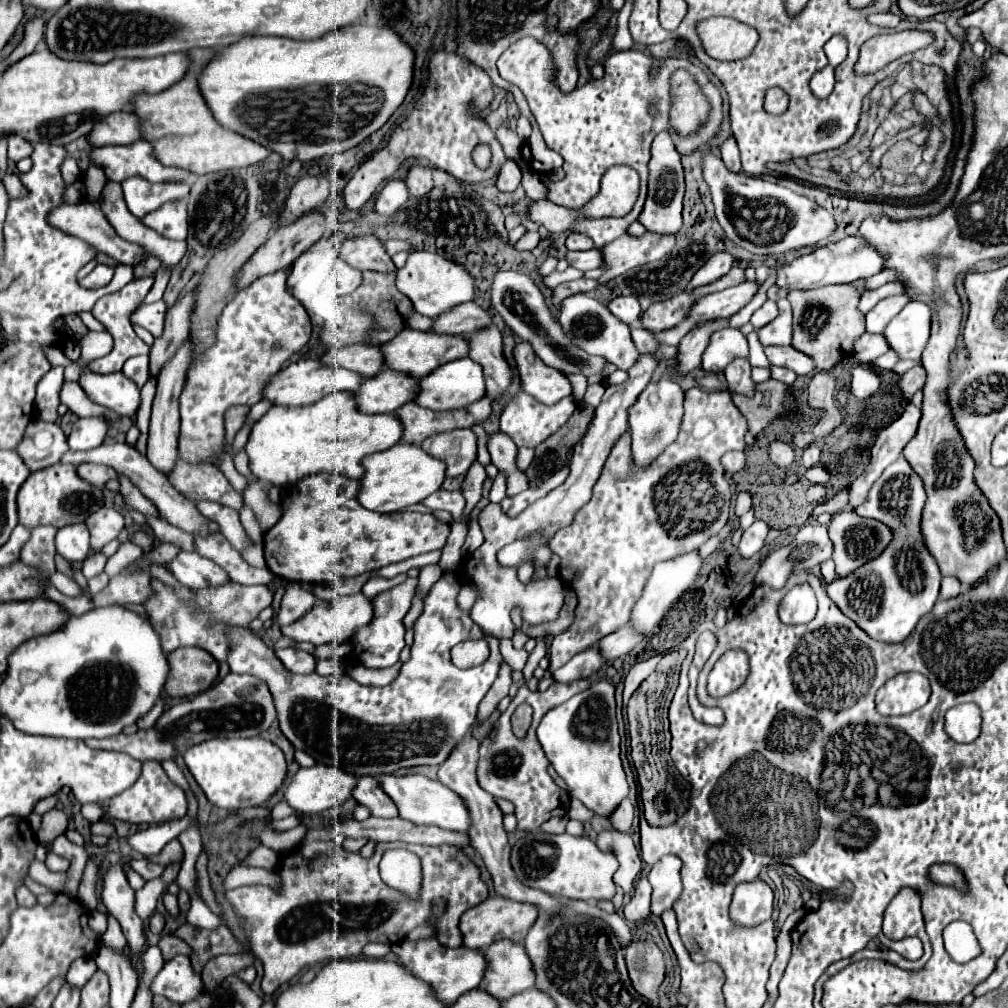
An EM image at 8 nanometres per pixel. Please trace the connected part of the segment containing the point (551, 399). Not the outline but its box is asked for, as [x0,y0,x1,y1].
[514,342,572,404]

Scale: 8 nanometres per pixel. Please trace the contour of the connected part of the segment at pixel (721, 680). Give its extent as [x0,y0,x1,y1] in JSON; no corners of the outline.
[708,650,748,696]

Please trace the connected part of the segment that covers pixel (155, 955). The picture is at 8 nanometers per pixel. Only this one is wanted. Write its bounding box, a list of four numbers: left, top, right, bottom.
[144,946,164,984]

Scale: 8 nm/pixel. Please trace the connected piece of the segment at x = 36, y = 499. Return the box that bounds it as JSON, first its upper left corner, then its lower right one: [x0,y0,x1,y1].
[18,464,104,530]

